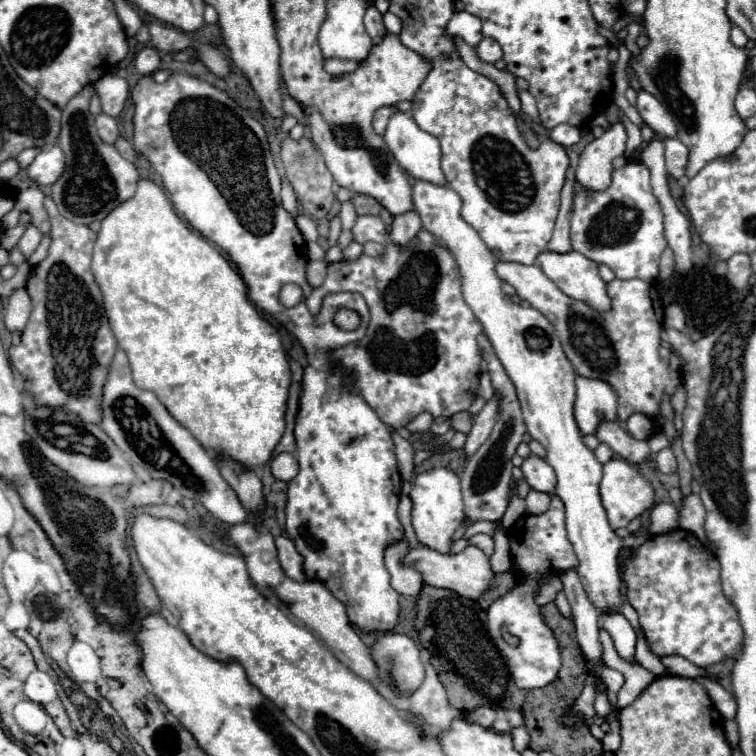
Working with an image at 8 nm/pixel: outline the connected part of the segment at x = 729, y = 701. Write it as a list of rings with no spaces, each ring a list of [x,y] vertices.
[[[698,677],[696,681],[702,683],[702,685],[708,689],[710,699],[714,701],[716,709],[722,713],[724,719],[734,719],[734,717],[736,717],[736,701],[734,701],[732,693],[728,693],[726,689],[722,689],[722,687],[720,687],[716,681],[712,681],[712,679]]]

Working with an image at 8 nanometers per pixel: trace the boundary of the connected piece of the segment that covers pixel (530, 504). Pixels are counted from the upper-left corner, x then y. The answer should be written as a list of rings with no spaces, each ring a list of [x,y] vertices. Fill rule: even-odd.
[[[530,489],[528,497],[526,497],[526,513],[540,515],[540,513],[544,513],[548,509],[548,503],[550,503],[550,495],[548,493]]]

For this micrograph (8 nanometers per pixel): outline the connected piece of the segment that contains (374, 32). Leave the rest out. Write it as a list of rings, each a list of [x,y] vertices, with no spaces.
[[[374,5],[368,7],[368,11],[366,11],[366,15],[364,15],[364,25],[366,25],[366,31],[368,31],[370,39],[378,45],[378,43],[384,39],[384,35],[386,35],[386,27],[384,27],[384,23],[382,23],[380,11],[378,11]]]

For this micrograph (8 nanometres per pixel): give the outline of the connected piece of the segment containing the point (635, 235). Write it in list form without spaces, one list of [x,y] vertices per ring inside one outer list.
[[[628,161],[624,167],[612,171],[612,183],[604,191],[586,191],[578,189],[574,195],[574,209],[570,217],[570,241],[572,249],[582,253],[584,257],[608,265],[618,279],[642,279],[642,281],[656,281],[658,277],[658,261],[662,251],[666,249],[664,227],[662,227],[662,211],[652,195],[650,187],[650,171],[640,161]]]

